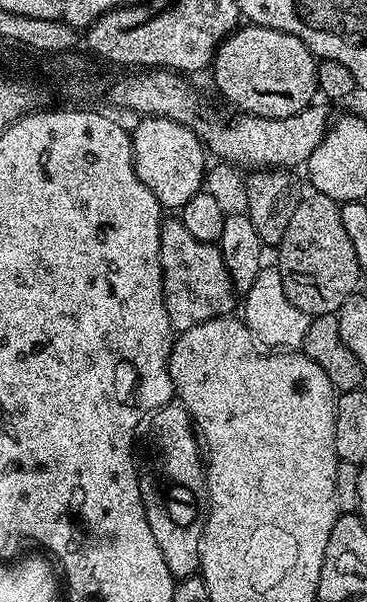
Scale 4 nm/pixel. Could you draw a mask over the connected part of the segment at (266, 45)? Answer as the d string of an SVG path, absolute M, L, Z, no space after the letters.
M253 23L245 27L235 29L214 54L212 70L219 95L252 117L284 119L307 109L318 88L316 58L310 48L284 31Z

